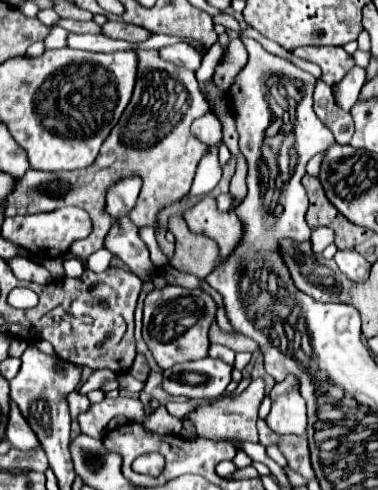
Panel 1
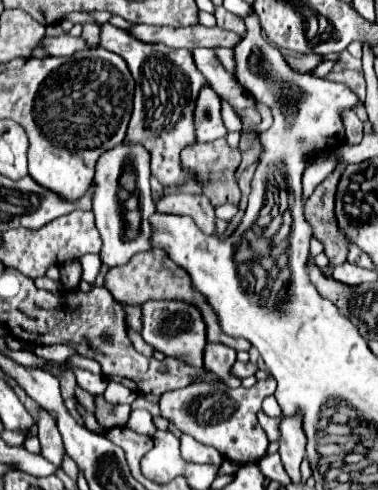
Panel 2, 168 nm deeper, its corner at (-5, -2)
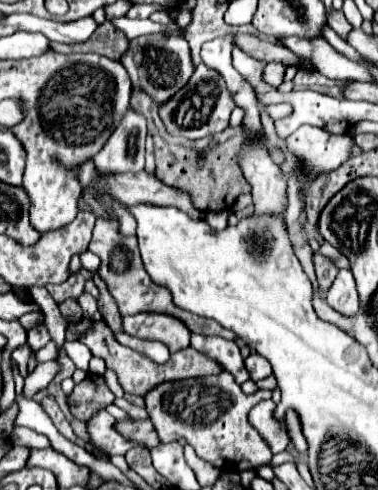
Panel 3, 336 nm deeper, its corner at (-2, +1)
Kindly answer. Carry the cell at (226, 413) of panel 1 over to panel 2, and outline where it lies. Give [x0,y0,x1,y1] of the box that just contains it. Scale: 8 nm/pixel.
[160,376,276,464]

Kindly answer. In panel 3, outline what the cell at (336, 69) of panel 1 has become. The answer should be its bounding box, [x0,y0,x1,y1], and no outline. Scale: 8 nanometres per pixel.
[263,63,285,87]

